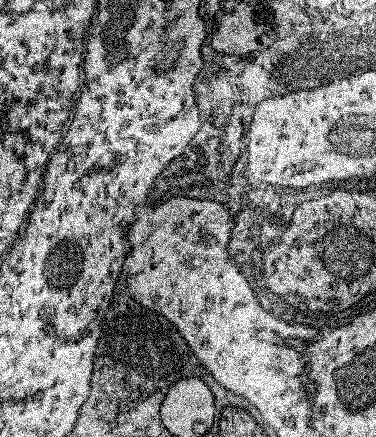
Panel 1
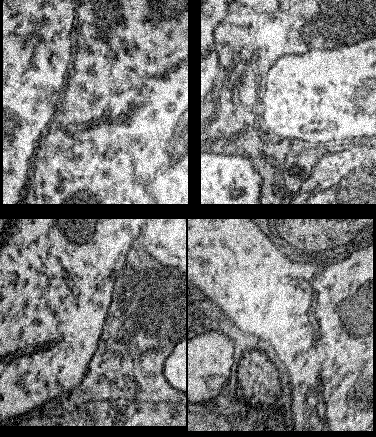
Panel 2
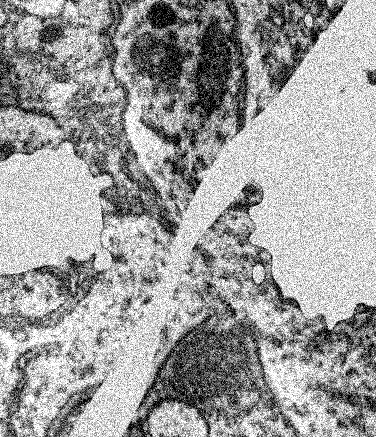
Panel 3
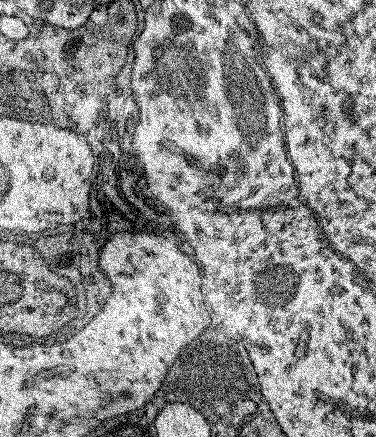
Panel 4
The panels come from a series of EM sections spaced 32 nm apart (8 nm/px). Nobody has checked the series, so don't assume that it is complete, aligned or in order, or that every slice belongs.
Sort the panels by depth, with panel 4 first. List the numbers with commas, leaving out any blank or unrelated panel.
4, 3, 2, 1

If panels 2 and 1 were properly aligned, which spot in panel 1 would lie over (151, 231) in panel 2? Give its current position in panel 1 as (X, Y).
(134, 273)

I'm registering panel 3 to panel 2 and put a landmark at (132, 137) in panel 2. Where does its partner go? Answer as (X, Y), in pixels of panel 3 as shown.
(221, 223)

